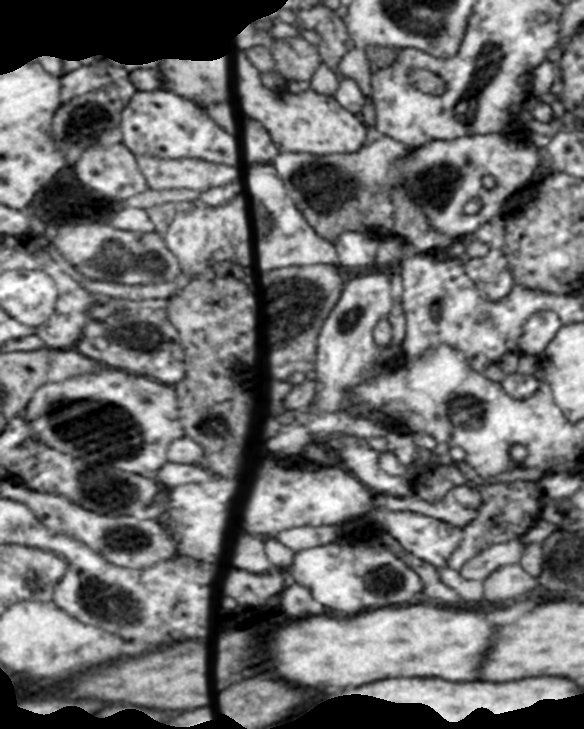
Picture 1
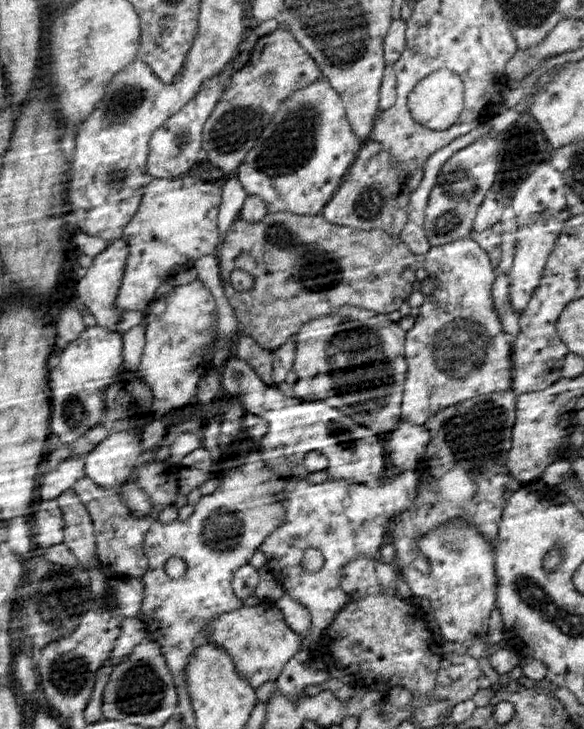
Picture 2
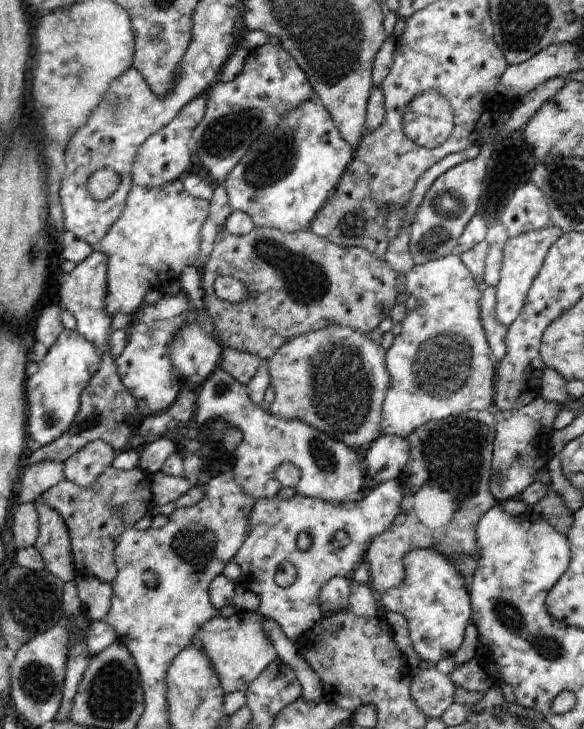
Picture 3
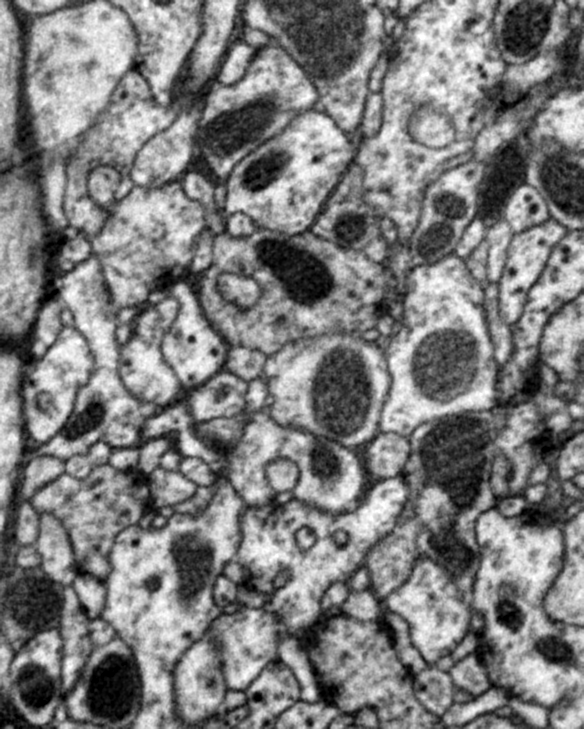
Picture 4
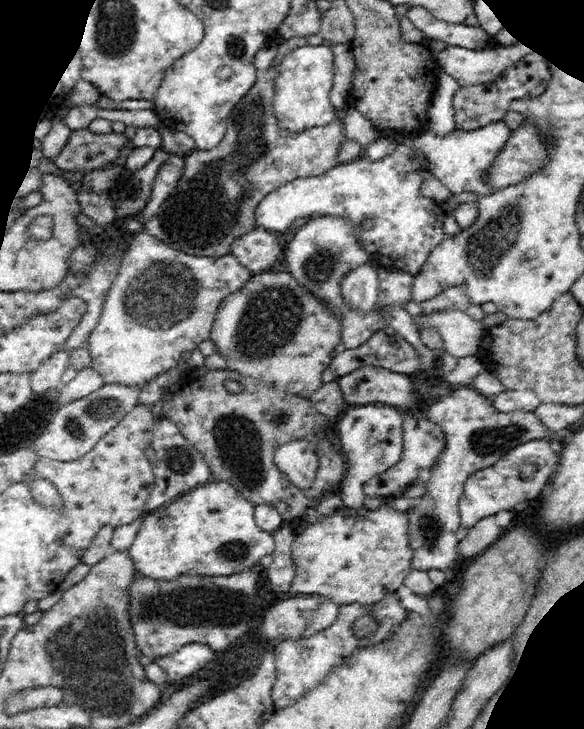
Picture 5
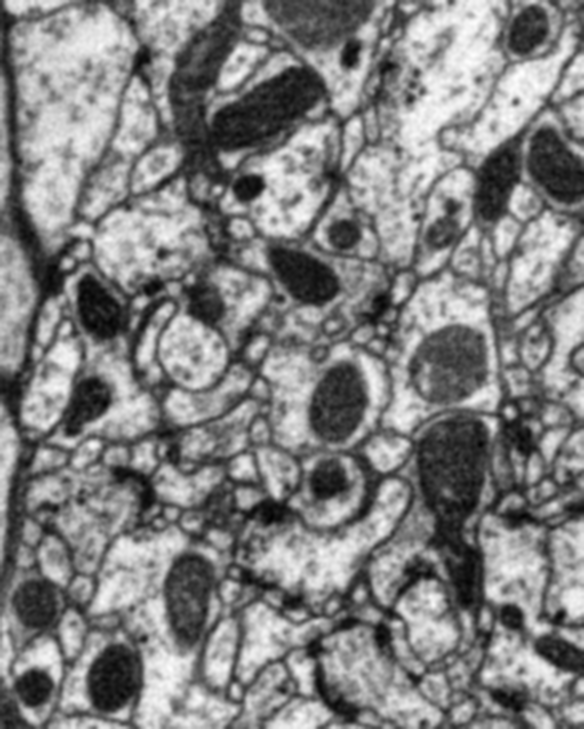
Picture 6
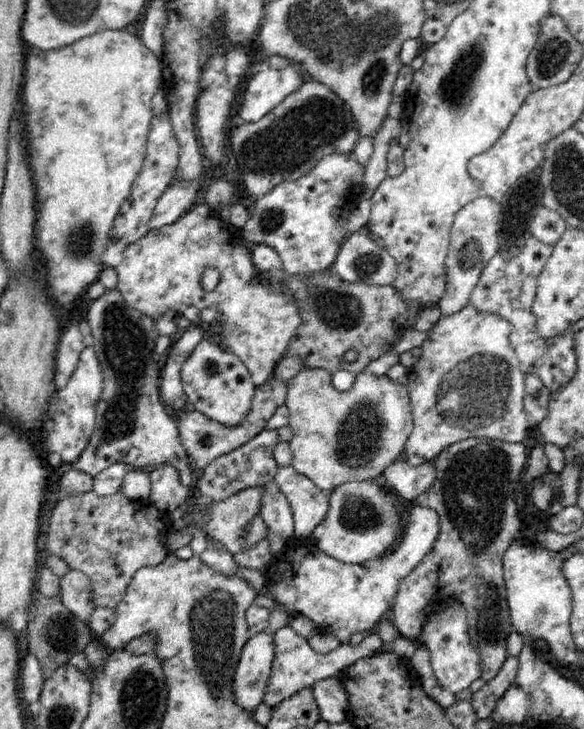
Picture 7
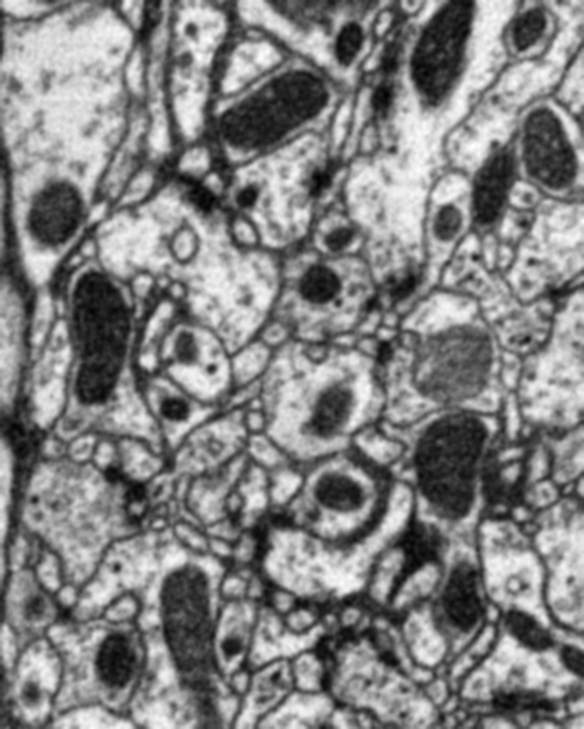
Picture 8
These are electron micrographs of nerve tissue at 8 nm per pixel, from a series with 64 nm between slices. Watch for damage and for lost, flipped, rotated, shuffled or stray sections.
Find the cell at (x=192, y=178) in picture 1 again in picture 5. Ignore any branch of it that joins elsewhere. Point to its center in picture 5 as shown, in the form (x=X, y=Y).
(x=23, y=349)

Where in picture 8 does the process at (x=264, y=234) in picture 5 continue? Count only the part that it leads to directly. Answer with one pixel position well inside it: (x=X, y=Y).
(x=383, y=452)

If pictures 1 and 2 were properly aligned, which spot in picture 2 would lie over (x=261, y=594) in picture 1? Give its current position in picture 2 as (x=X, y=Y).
(x=88, y=295)

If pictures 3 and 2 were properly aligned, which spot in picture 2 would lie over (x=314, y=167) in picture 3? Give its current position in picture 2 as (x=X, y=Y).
(x=326, y=154)

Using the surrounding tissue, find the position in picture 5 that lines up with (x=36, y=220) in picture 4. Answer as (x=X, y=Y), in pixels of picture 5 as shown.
(x=438, y=630)

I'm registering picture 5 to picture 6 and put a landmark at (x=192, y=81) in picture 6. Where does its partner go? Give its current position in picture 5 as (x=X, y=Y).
(x=233, y=669)

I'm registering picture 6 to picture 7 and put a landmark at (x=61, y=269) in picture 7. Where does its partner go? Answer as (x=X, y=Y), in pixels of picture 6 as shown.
(x=37, y=240)

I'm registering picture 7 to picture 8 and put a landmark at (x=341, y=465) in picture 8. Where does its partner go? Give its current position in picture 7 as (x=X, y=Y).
(x=366, y=493)

